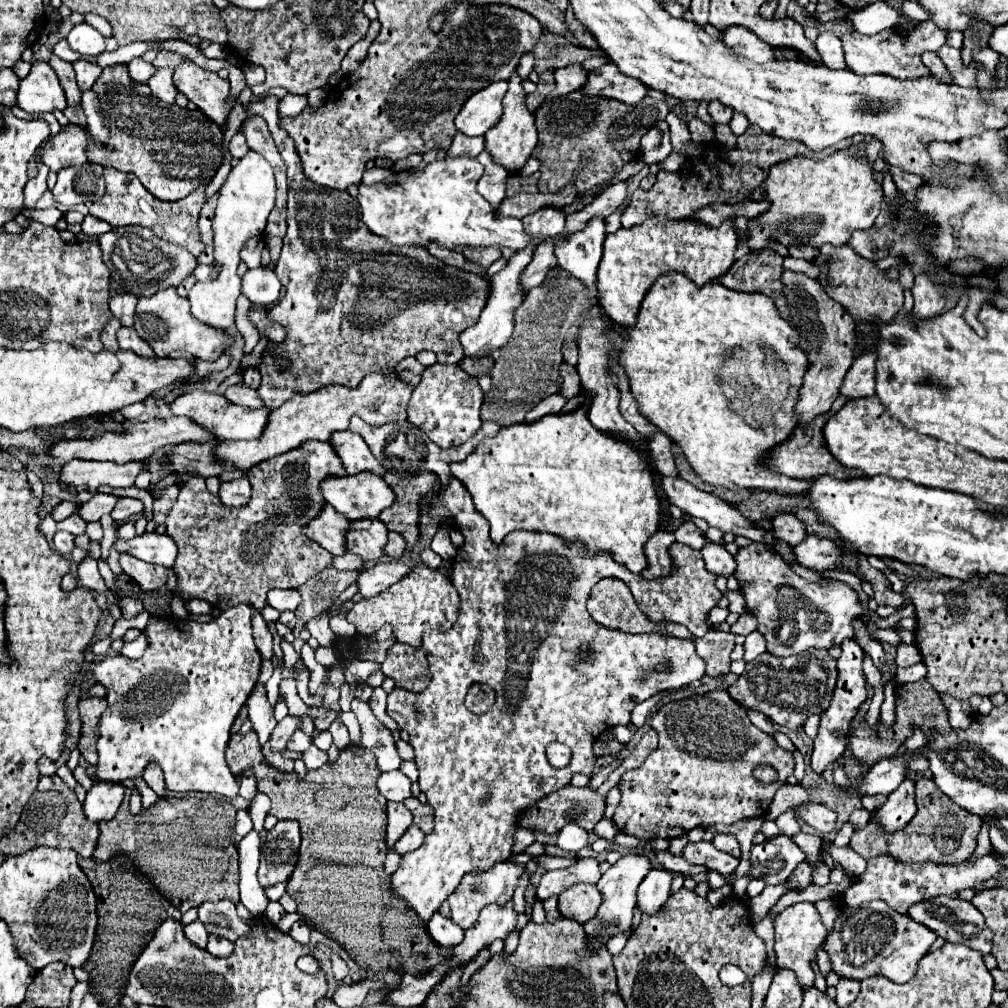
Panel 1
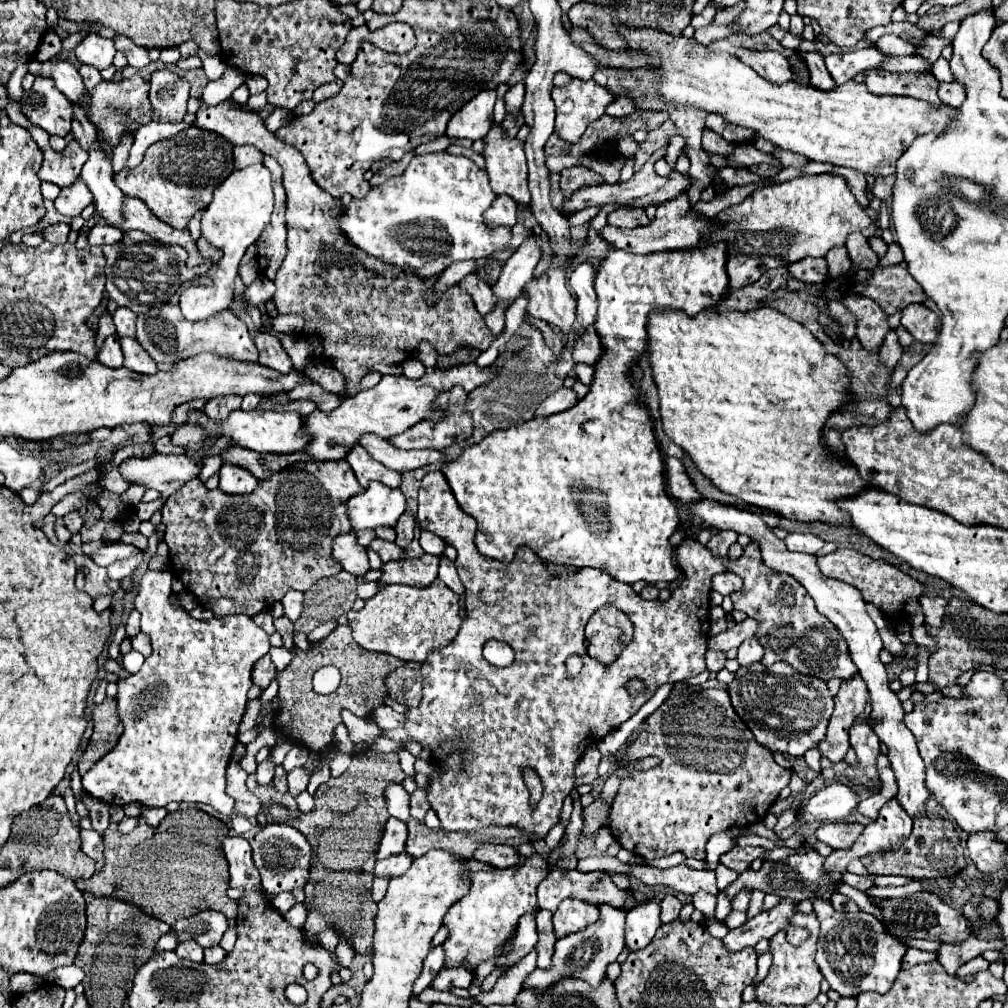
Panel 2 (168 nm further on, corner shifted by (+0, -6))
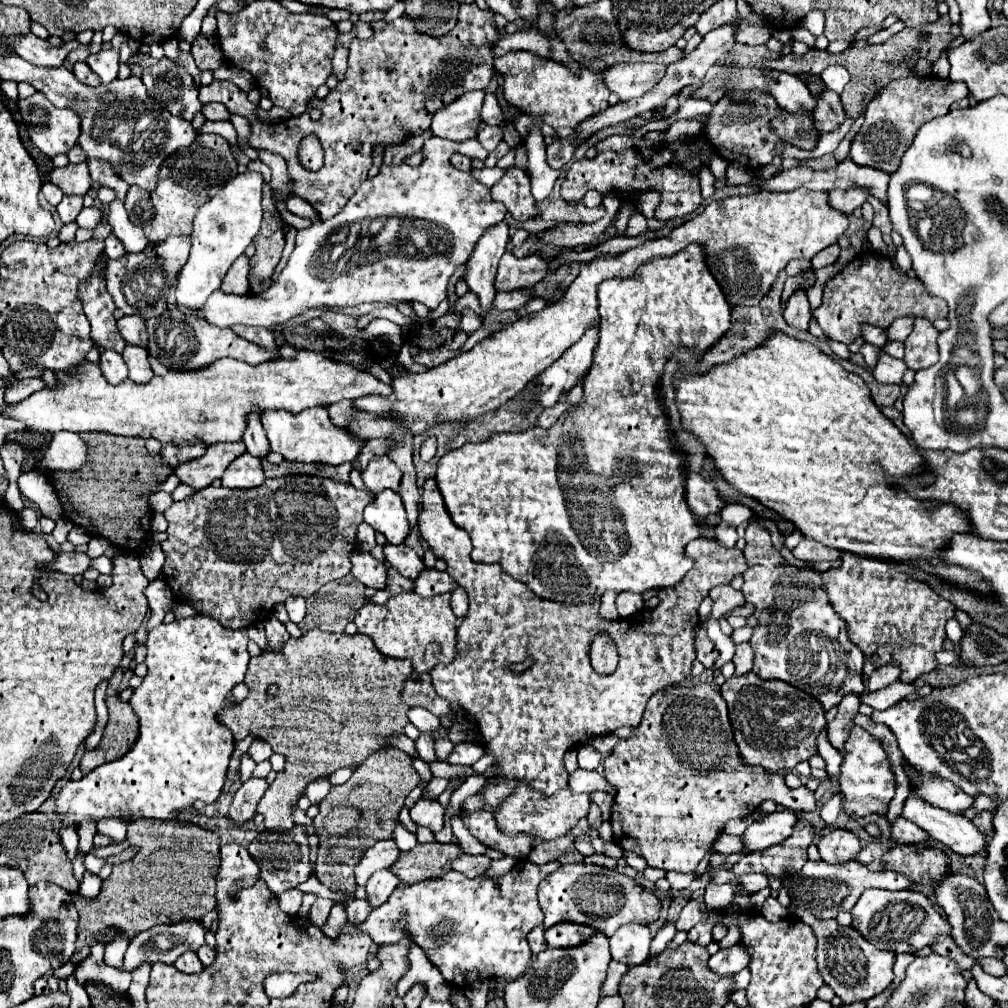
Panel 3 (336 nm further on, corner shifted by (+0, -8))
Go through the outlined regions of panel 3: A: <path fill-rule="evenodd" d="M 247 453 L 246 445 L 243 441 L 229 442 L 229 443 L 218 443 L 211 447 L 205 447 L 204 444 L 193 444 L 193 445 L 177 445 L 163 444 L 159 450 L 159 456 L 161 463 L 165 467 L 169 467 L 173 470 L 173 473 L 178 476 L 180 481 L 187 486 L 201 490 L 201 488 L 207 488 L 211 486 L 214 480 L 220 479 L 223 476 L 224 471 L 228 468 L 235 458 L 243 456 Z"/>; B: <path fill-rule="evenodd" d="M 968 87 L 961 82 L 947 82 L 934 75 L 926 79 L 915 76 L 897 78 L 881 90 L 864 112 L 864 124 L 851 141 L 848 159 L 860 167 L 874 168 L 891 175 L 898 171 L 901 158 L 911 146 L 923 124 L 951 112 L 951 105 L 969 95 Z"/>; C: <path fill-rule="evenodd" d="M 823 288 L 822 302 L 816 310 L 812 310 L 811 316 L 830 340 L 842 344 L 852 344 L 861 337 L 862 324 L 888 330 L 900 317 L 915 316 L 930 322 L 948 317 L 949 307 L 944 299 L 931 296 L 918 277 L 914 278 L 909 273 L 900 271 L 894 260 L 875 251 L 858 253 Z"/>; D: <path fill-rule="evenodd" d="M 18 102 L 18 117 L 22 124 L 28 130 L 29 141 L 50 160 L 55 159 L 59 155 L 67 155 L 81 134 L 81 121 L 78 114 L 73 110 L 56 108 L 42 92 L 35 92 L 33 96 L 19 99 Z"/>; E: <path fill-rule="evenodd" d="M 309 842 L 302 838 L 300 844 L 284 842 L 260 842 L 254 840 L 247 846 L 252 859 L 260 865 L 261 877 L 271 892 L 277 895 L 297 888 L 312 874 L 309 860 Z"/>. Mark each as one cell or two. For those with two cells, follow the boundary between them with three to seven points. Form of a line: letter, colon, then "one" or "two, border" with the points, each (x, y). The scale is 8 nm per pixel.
A: two, border (206, 447), (201, 456), (181, 463), (173, 471)
B: one
C: one
D: one
E: one

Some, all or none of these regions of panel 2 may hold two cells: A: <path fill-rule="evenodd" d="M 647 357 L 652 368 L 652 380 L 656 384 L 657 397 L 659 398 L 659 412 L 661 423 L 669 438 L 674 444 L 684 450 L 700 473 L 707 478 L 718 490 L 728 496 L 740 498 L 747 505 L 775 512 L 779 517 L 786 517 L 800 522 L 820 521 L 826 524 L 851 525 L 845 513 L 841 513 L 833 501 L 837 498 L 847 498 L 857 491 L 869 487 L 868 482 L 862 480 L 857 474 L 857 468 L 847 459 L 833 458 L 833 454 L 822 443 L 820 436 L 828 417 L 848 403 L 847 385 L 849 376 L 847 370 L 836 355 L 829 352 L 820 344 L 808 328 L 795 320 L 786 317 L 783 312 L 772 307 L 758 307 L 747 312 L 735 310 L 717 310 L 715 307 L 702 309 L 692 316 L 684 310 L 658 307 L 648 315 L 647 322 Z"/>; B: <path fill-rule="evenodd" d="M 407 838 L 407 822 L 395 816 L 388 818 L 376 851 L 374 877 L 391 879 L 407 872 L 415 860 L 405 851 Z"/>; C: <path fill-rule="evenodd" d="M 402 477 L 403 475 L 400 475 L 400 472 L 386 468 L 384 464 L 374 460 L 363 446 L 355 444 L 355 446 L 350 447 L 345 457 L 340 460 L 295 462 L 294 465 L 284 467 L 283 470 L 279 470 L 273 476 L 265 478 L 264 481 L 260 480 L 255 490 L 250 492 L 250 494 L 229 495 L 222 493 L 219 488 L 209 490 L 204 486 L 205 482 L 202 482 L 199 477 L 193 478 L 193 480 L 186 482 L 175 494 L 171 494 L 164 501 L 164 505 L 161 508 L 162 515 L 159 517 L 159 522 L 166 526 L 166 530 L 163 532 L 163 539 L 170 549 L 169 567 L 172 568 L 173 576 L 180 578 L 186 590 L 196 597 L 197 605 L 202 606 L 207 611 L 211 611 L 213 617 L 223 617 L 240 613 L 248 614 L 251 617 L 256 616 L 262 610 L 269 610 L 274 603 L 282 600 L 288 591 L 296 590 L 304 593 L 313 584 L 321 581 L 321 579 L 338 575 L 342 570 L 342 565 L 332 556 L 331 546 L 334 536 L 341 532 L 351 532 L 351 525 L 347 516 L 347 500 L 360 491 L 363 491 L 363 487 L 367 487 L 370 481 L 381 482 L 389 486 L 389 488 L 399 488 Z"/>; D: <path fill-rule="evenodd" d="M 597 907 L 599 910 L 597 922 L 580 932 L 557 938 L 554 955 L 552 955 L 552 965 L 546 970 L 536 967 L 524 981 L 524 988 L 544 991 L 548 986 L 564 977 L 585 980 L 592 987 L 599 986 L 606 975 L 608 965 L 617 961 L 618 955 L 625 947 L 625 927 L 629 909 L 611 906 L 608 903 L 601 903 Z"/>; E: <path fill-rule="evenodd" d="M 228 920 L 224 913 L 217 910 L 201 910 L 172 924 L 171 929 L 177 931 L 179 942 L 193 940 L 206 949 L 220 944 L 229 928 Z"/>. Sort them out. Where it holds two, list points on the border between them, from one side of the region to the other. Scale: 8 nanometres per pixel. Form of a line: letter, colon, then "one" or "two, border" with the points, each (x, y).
A: one
B: two, border (405, 851), (391, 855), (377, 859)
C: two, border (343, 459), (347, 461), (356, 480), (362, 487)
D: one
E: one

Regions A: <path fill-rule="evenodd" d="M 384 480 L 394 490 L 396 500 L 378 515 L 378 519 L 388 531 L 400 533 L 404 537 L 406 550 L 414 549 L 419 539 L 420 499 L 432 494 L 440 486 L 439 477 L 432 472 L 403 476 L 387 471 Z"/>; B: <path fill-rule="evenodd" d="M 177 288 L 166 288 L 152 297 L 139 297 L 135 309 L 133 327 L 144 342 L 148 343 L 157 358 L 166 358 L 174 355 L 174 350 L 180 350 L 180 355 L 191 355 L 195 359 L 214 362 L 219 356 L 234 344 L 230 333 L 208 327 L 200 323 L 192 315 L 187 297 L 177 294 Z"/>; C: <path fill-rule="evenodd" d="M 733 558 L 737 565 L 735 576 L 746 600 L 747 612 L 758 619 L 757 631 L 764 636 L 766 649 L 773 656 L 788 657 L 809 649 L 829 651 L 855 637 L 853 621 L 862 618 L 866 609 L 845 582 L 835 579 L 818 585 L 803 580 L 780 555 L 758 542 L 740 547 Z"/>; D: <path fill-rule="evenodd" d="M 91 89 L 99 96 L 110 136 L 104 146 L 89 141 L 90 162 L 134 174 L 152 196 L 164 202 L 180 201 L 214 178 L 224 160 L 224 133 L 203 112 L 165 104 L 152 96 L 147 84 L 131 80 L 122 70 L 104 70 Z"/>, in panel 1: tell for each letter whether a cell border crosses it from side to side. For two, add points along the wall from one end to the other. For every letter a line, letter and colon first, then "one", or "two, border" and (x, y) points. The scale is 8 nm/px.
A: one
B: one
C: one
D: one

